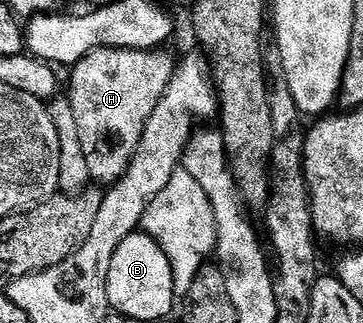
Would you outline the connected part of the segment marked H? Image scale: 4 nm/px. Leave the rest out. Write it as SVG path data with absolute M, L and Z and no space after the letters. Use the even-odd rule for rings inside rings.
M103 47L89 52L70 71L72 74L69 101L73 108L73 116L77 116L77 132L81 132L81 148L85 152L86 162L89 163L92 183L114 184L129 168L141 144L145 124L149 124L149 116L153 116L153 110L157 108L169 88L171 79L175 77L177 62L174 62L165 51L167 50L163 48L119 50L117 47Z

